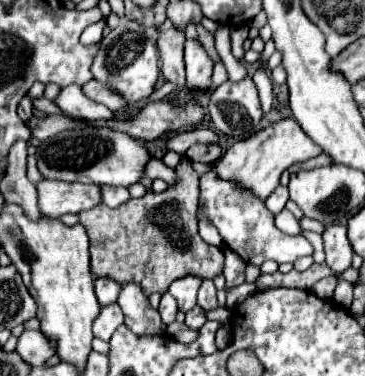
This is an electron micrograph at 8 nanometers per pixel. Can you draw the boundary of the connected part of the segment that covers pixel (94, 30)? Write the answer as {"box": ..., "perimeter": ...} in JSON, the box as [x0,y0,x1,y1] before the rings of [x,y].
{"box":[81,18,105,44],"perimeter":[[[105,18],[99,20],[99,22],[95,22],[95,24],[91,24],[91,26],[87,26],[83,30],[83,34],[81,34],[81,42],[83,44],[95,44],[95,42],[99,42],[103,28],[105,28]]]}

